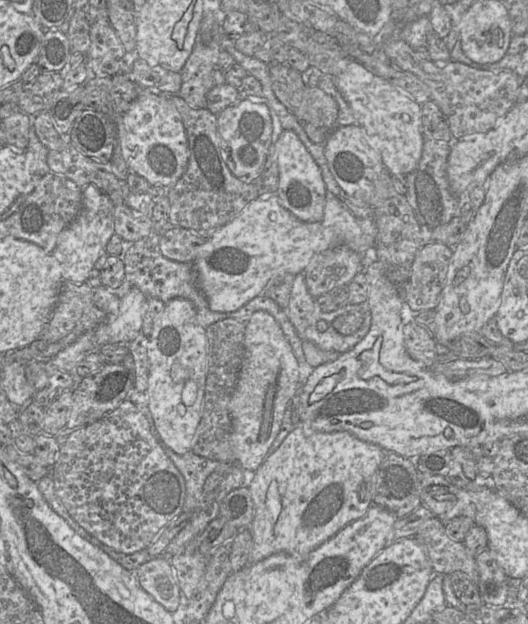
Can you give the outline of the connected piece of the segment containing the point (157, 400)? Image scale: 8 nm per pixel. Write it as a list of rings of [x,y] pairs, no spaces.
[[[175,298],[156,317],[148,346],[147,395],[155,427],[163,442],[175,453],[192,451],[202,414],[208,370],[206,328],[196,319],[193,303]]]

